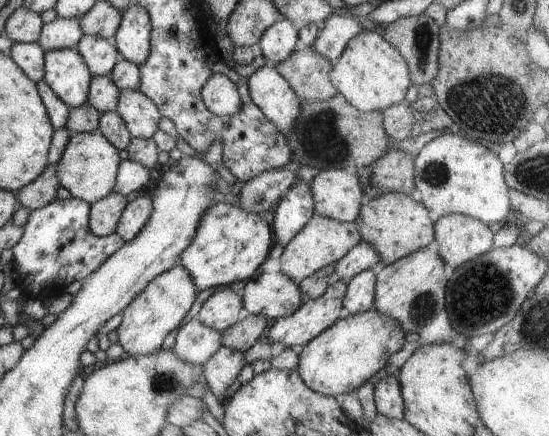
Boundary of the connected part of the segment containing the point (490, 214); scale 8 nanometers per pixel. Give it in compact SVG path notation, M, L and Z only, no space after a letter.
M450 131L438 133L436 138L429 141L414 157L414 172L416 190L422 197L420 202L430 211L431 219L435 222L447 214L463 214L487 225L503 224L511 217L512 207L508 196L510 187L504 178L503 163L497 155L480 143L473 143L473 140L457 136Z

